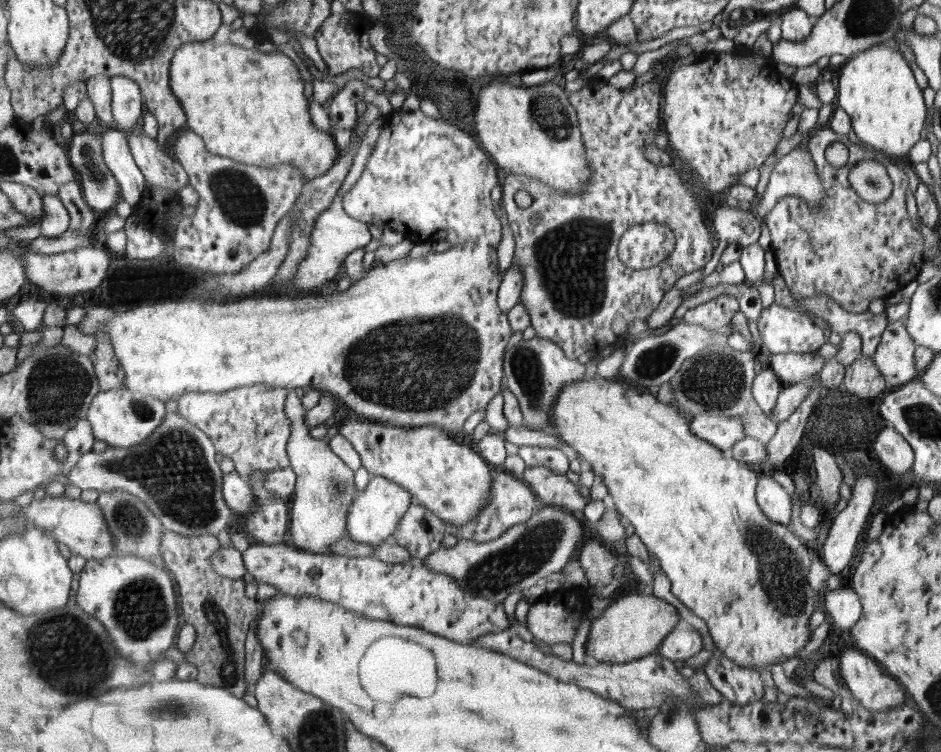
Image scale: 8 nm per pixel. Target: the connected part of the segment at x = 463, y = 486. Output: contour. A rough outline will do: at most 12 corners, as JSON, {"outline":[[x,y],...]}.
{"outline":[[337,424],[362,466],[452,526],[489,506],[493,466],[441,427]]}

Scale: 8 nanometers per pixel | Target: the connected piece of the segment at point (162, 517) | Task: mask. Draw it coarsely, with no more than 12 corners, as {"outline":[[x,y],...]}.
{"outline":[[166,414],[142,444],[62,478],[124,490],[164,529],[217,536],[231,508],[205,431]]}

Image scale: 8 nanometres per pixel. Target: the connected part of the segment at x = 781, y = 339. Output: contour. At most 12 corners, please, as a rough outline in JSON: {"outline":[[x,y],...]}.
{"outline":[[775,303],[757,326],[772,355],[814,354],[827,342],[807,314]]}

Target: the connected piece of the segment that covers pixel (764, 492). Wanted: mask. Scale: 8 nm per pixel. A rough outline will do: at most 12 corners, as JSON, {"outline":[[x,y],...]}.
{"outline":[[765,471],[757,499],[766,516],[791,525],[792,497]]}

